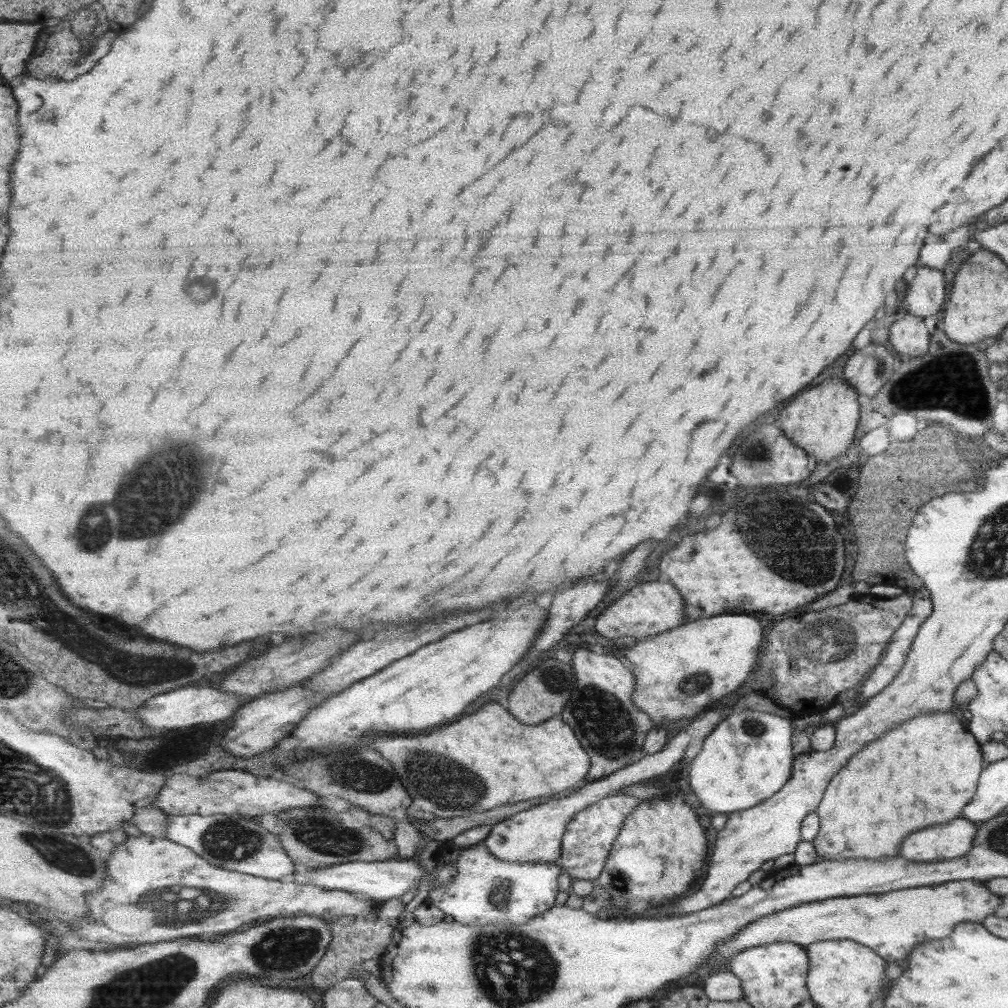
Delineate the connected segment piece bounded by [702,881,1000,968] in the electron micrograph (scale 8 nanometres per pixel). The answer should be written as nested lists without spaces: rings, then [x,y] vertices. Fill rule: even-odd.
[[[948,881],[942,884],[931,886],[910,887],[907,889],[891,890],[881,894],[857,895],[852,897],[835,897],[826,898],[821,901],[804,902],[793,908],[778,910],[773,914],[766,914],[748,926],[736,932],[728,940],[717,942],[714,952],[710,954],[710,958],[702,964],[702,966],[711,966],[719,968],[719,964],[723,960],[727,960],[729,956],[752,948],[752,946],[766,945],[770,942],[792,942],[799,946],[805,947],[812,942],[822,940],[854,940],[863,946],[873,950],[877,956],[880,956],[885,962],[896,964],[897,960],[905,960],[909,950],[915,944],[921,944],[925,940],[937,940],[937,938],[945,938],[951,934],[953,927],[960,922],[977,922],[984,921],[986,916],[1000,905],[1000,897],[993,894],[985,888],[983,881]]]

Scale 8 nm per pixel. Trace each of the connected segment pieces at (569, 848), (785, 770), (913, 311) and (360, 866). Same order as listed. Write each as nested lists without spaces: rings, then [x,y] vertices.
[[[611,795],[576,814],[564,834],[562,855],[557,864],[571,878],[596,881],[606,867],[613,845],[624,828],[629,815],[639,807],[642,800],[636,796]]]
[[[751,709],[725,714],[703,740],[701,752],[687,770],[689,786],[703,808],[721,814],[746,810],[781,789],[789,779],[793,758],[790,721]]]
[[[919,268],[913,276],[911,286],[906,289],[901,304],[906,314],[921,317],[935,314],[945,300],[945,282],[943,274],[936,268]]]
[[[415,858],[409,859],[389,859],[388,861],[365,862],[355,861],[345,864],[332,864],[325,868],[311,870],[309,876],[301,875],[295,870],[292,881],[299,884],[312,884],[327,890],[342,890],[347,892],[363,892],[369,894],[375,900],[391,900],[392,898],[402,898],[410,890],[417,889],[419,881],[425,878],[425,867]]]

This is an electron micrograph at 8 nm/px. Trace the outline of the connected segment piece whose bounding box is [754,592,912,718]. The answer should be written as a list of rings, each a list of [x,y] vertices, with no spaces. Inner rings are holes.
[[[905,592],[900,595],[885,599],[877,597],[871,593],[865,595],[854,595],[845,604],[831,606],[829,608],[815,609],[813,612],[807,612],[799,618],[791,616],[791,618],[785,618],[781,621],[774,623],[765,634],[765,638],[762,638],[762,644],[760,645],[760,654],[756,658],[756,664],[754,665],[755,681],[758,684],[757,690],[767,689],[771,692],[775,692],[777,700],[779,700],[780,708],[785,708],[789,712],[793,713],[796,718],[803,717],[812,713],[823,712],[825,709],[832,706],[835,703],[836,695],[842,690],[855,688],[863,677],[867,675],[879,660],[881,653],[884,652],[886,644],[889,642],[893,631],[900,625],[903,617],[908,613],[912,600],[909,594]],[[821,620],[837,620],[837,622],[843,622],[845,626],[849,626],[853,630],[853,648],[849,654],[846,654],[839,660],[825,660],[821,662],[819,660],[819,650],[801,650],[801,644],[797,640],[799,634],[805,634],[807,632],[807,626],[813,624],[813,622],[821,622]]]

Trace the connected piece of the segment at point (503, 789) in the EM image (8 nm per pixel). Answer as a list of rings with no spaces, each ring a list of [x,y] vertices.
[[[487,704],[477,714],[467,716],[443,730],[429,736],[417,736],[415,740],[403,740],[397,736],[377,738],[372,746],[381,756],[389,758],[397,774],[401,774],[403,786],[413,797],[413,809],[428,812],[435,818],[455,818],[464,813],[483,813],[497,806],[535,800],[559,794],[586,781],[592,770],[592,759],[581,746],[578,735],[563,718],[553,717],[537,726],[523,723],[501,704]]]

